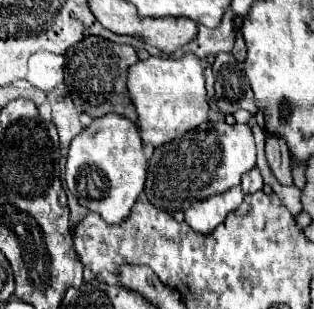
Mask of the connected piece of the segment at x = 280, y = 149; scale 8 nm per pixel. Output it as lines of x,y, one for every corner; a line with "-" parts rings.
266,131
266,159
270,163
270,169
274,173
274,177
286,185
292,183
292,173
290,173
290,149
286,147
286,141
282,141
282,137
270,135

